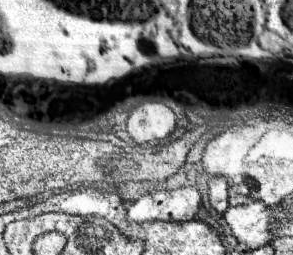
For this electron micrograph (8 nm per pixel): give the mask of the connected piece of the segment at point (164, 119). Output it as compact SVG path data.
M141 102L127 118L127 132L135 144L147 144L167 138L175 128L175 114L161 102Z

